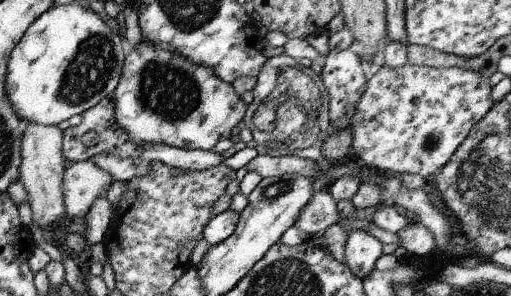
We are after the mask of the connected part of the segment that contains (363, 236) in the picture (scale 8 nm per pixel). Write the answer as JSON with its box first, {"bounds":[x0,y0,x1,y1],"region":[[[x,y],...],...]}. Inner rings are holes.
{"bounds":[345,230,382,280],"region":[[[348,230],[345,242],[345,265],[364,280],[375,268],[382,255],[382,243],[364,231]]]}

